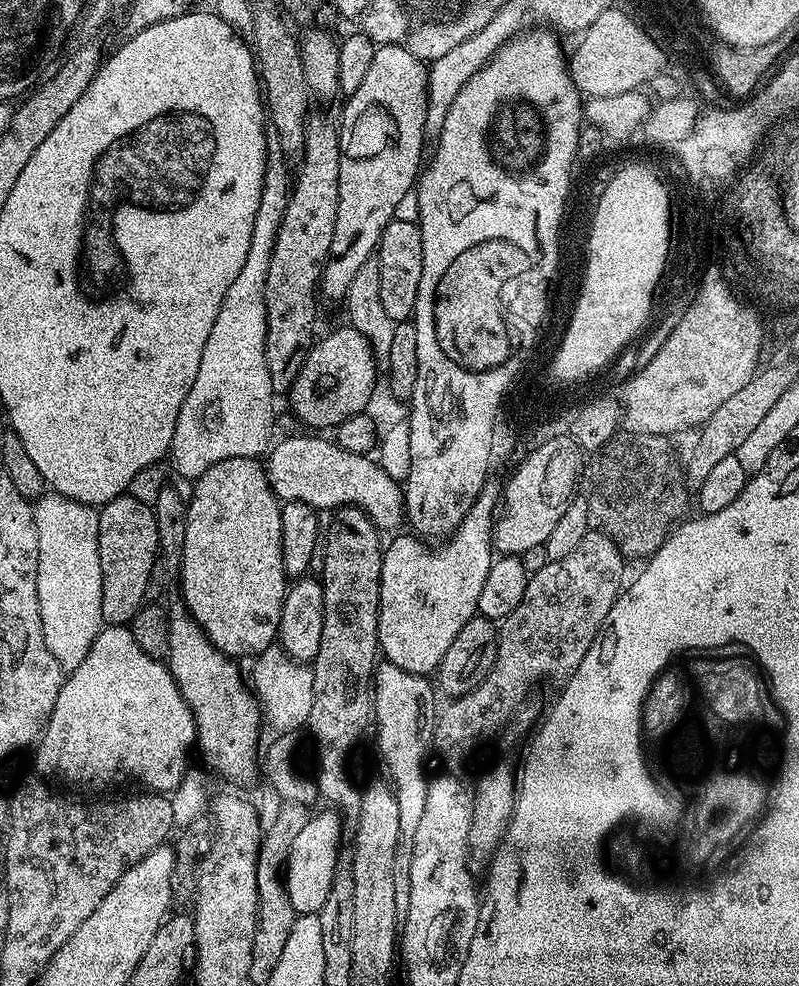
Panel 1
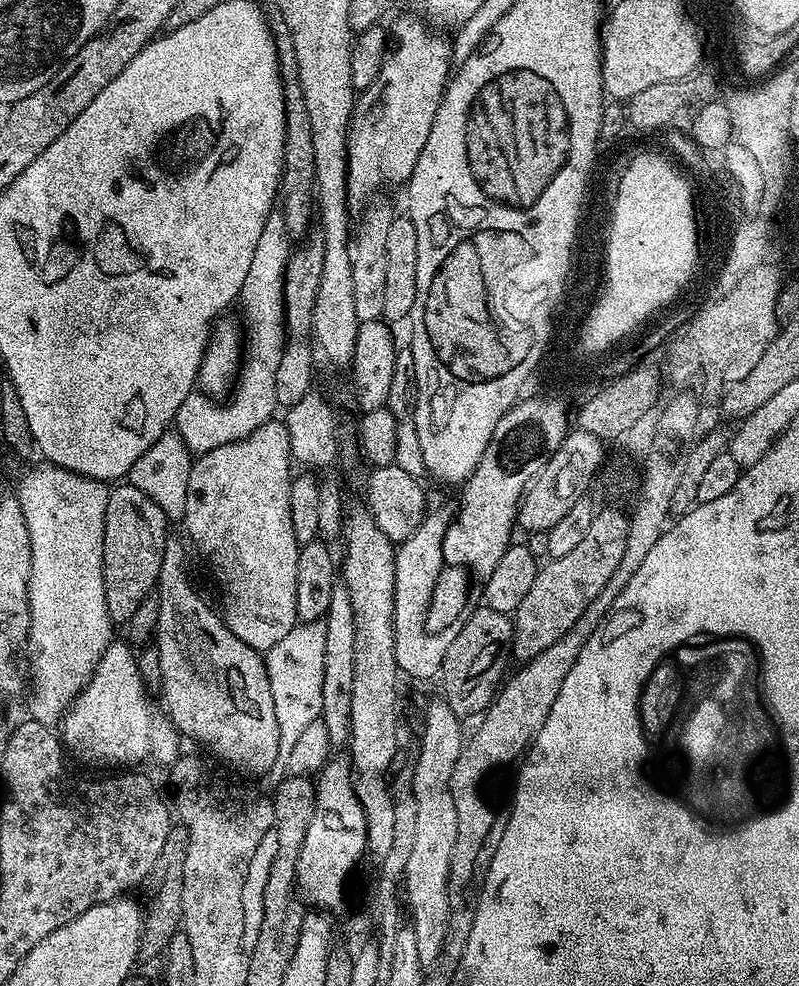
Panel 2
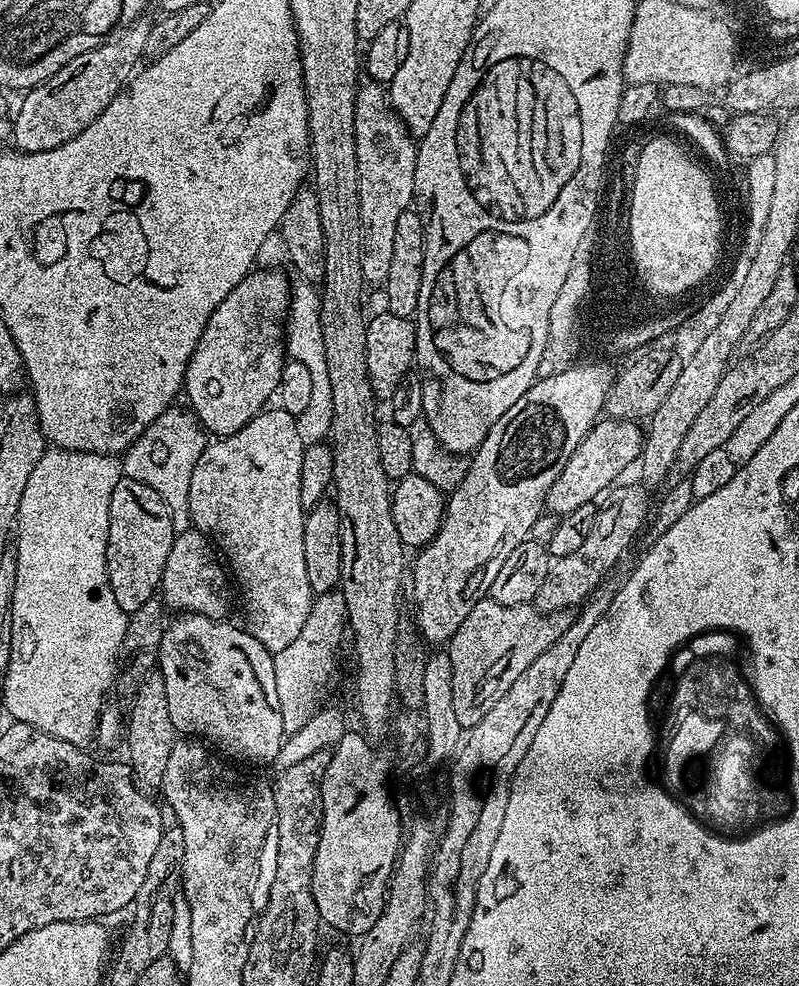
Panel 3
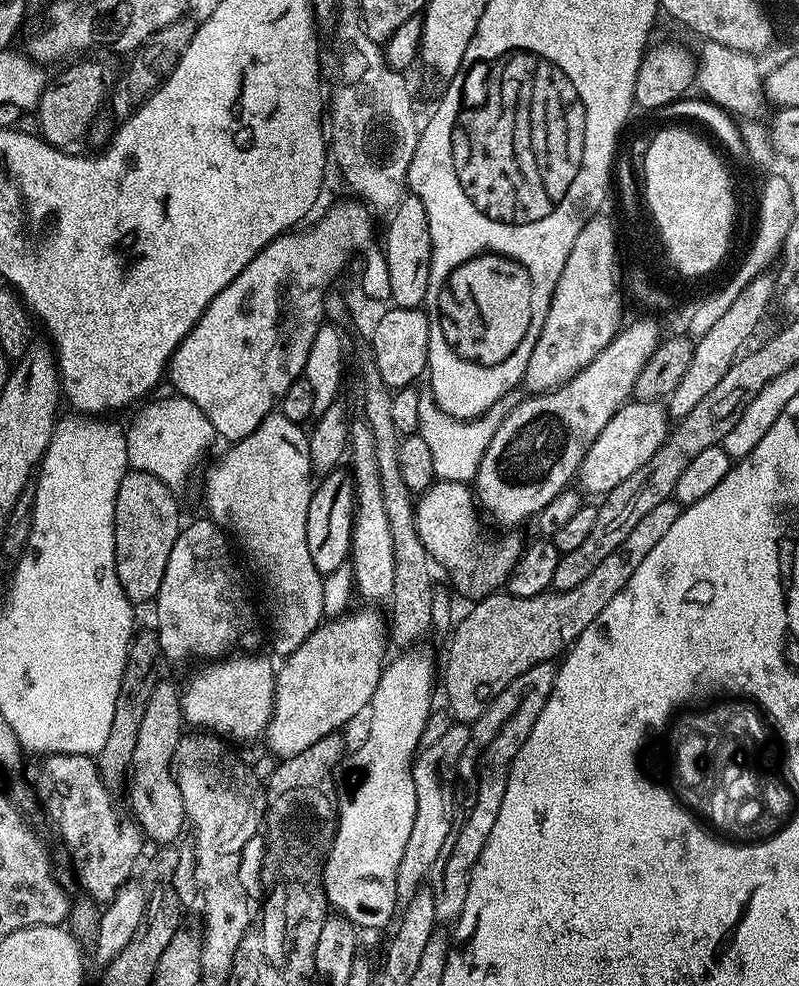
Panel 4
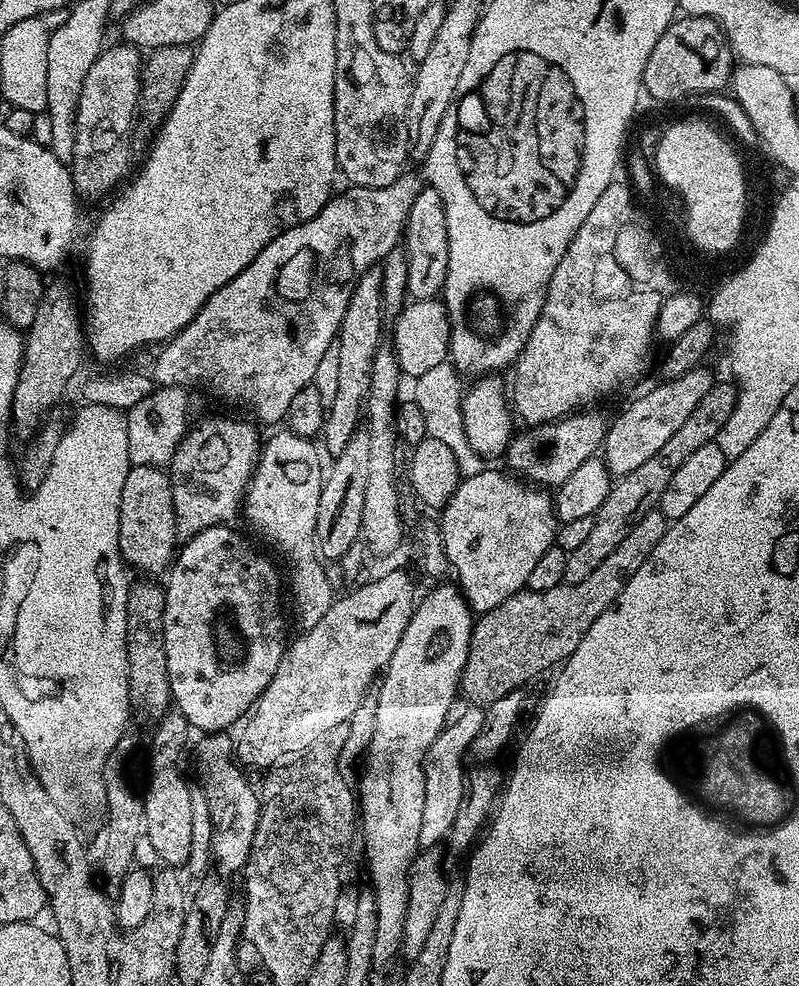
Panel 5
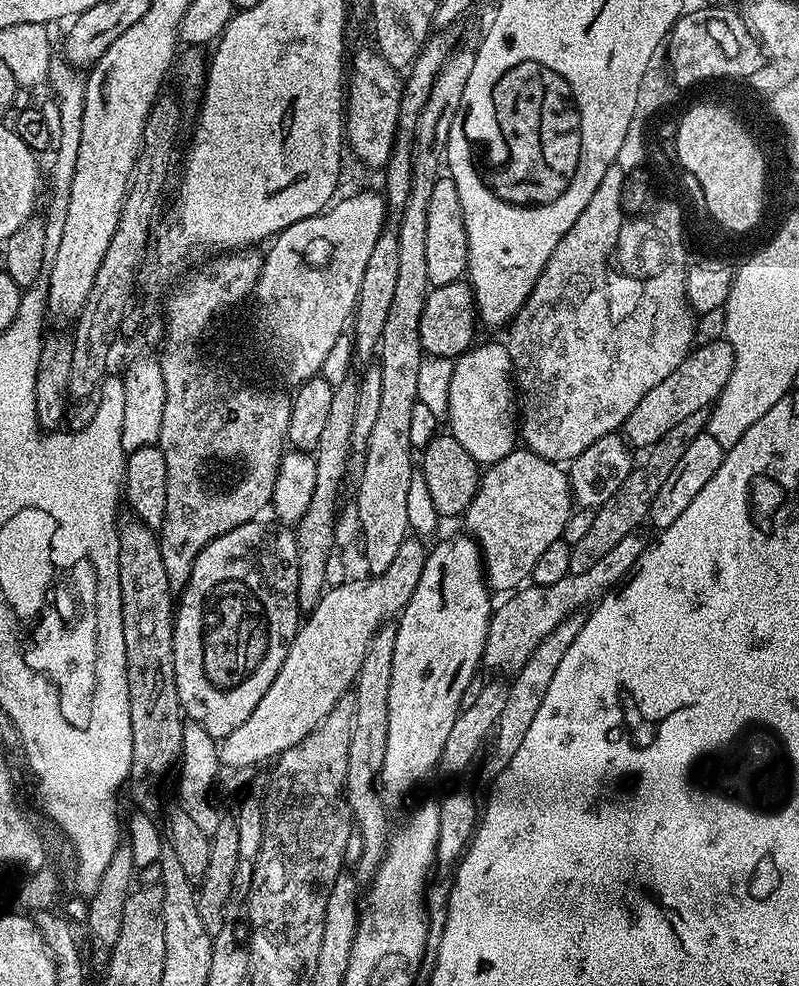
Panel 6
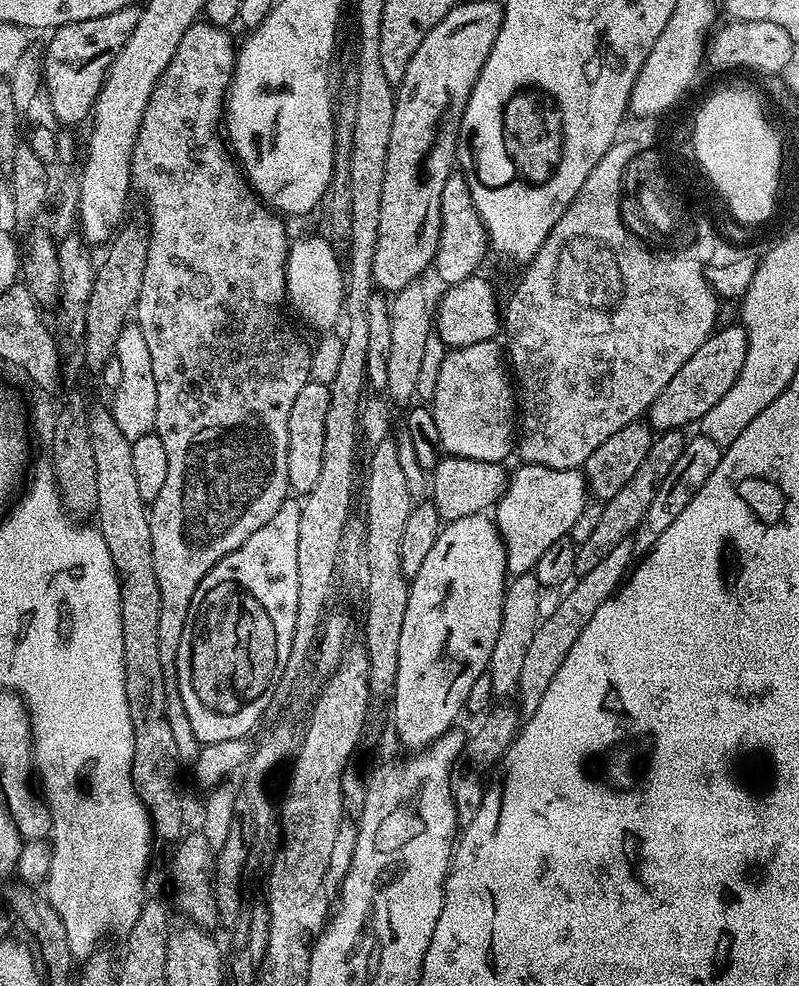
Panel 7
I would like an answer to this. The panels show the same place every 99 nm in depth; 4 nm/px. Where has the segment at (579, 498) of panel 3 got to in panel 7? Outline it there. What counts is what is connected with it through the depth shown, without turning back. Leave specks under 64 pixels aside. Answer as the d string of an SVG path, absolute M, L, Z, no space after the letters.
M737 322L726 326L717 327L712 335L682 362L682 370L670 378L670 383L662 389L662 394L654 398L654 402L648 407L646 413L647 423L651 424L657 433L674 432L687 429L687 424L695 425L734 386L734 378L742 370L742 362L746 362L746 350L748 349L748 335L743 323Z

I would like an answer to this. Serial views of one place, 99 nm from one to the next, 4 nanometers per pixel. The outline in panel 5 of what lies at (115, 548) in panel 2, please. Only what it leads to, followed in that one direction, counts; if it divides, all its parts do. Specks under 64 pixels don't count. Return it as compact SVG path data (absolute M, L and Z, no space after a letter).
M131 465L122 486L120 525L118 526L120 558L129 569L163 573L178 548L176 511L169 473L164 468Z

